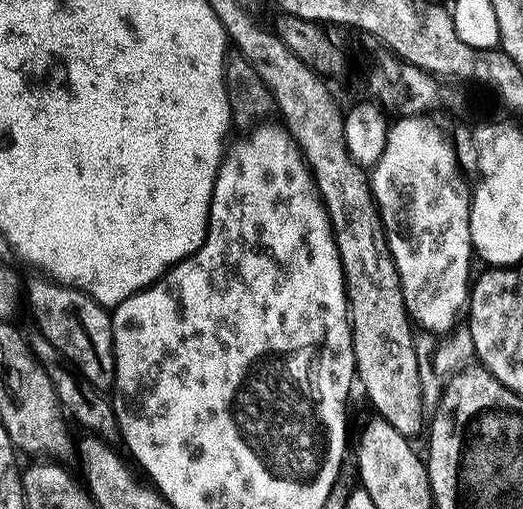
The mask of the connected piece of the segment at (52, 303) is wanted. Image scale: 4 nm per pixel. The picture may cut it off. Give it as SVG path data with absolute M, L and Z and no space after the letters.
M35 276L31 283L26 283L25 298L31 301L31 310L35 313L35 322L39 325L38 333L61 352L64 359L77 371L80 378L85 379L94 390L107 392L115 384L115 345L111 335L111 314L104 307L92 300L88 294L80 290L72 290L54 280L48 280L43 276Z

